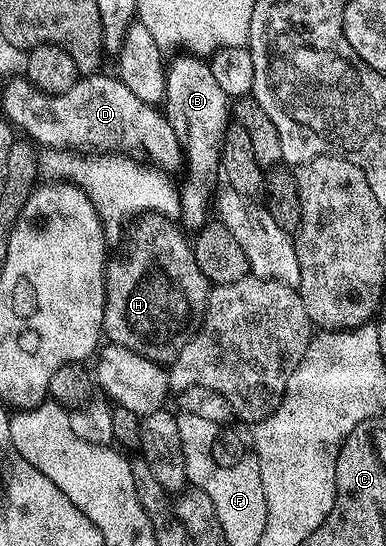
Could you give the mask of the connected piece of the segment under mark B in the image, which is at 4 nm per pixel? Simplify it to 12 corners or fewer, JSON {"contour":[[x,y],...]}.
{"contour":[[205,59],[166,69],[186,177],[180,224],[205,227],[232,104]]}

